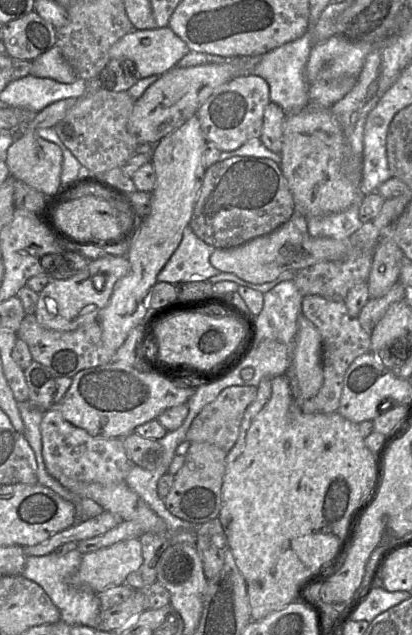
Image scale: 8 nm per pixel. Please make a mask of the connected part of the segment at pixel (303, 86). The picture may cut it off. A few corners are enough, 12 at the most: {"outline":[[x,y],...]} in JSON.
{"outline":[[312,31],[265,53],[252,74],[286,114],[309,105]]}

